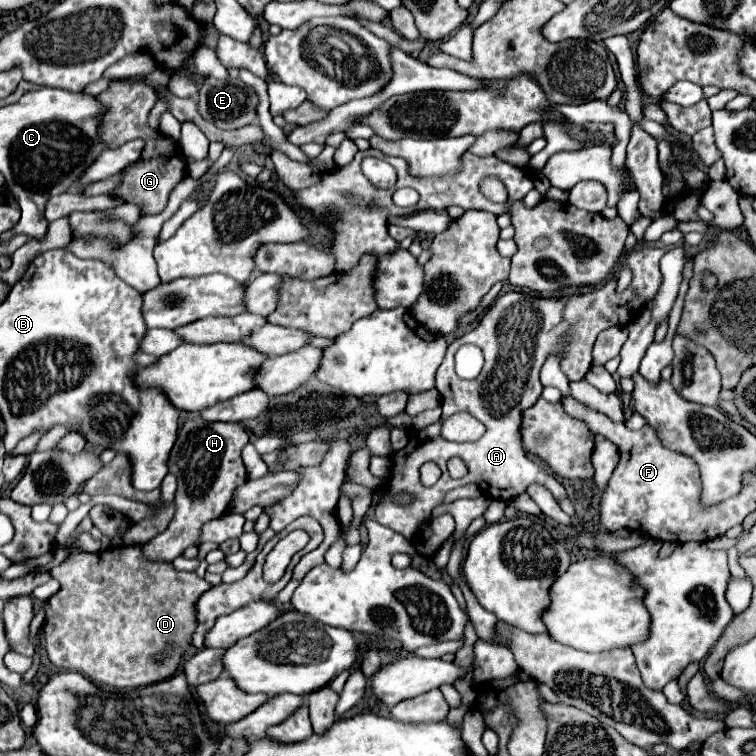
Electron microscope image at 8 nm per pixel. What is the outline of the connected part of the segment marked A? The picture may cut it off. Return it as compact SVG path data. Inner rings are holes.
M656 246L630 250L622 258L620 268L626 266L632 268L634 280L622 294L616 292L616 280L610 280L584 296L572 296L572 298L558 298L558 300L534 298L520 292L508 292L504 296L498 296L498 300L494 302L494 306L490 306L490 310L480 320L480 324L472 332L464 334L462 338L454 340L448 346L446 360L438 368L438 390L442 394L442 418L436 424L424 428L422 432L424 438L420 438L418 448L412 450L408 456L404 456L402 464L392 464L392 476L388 482L390 488L386 488L386 496L382 498L382 504L376 508L376 522L392 528L394 532L406 538L412 538L418 526L432 514L432 510L438 504L444 502L444 496L452 488L470 482L478 484L484 496L504 500L504 502L510 502L512 498L524 494L526 488L534 482L546 486L556 500L566 498L568 494L564 486L556 480L556 476L550 474L538 458L528 458L528 452L524 450L522 436L520 436L522 410L530 408L540 398L540 378L538 378L540 366L544 364L546 356L550 356L552 352L562 352L562 362L566 362L568 380L574 382L586 376L586 372L590 370L590 362L592 362L590 352L596 336L604 328L628 324L630 316L634 318L636 312L648 300L654 298L654 292L658 292L658 284L662 282L658 264L664 254L666 248L656 248ZM466 342L480 346L486 358L486 366L476 380L460 380L452 368L456 350ZM458 410L470 412L486 426L486 434L478 442L458 444L458 442L448 442L440 436L442 422L448 416L456 414ZM452 456L460 456L468 464L468 474L462 480L452 480L446 474L446 462ZM428 460L436 462L442 470L442 478L434 486L422 486L420 478L416 478L420 466ZM398 492L416 494L416 500L408 506L402 506L394 500Z

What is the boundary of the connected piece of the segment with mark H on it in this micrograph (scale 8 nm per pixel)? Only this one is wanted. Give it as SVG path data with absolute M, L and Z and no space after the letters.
M184 422L168 458L168 472L178 478L178 490L174 498L176 512L168 528L144 544L142 550L146 558L172 562L188 546L198 546L202 526L206 522L228 512L234 490L246 482L246 468L240 458L240 452L246 444L248 434L236 422Z

